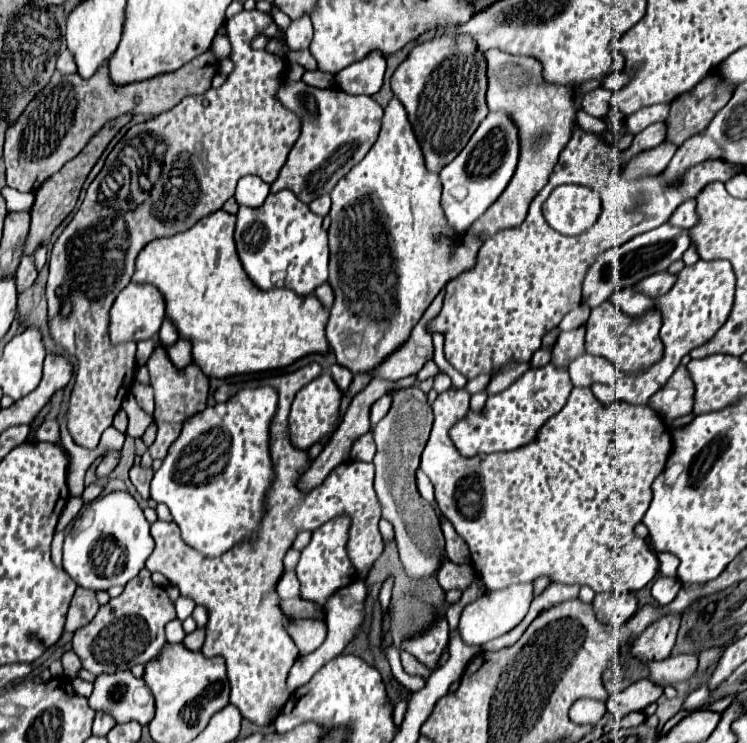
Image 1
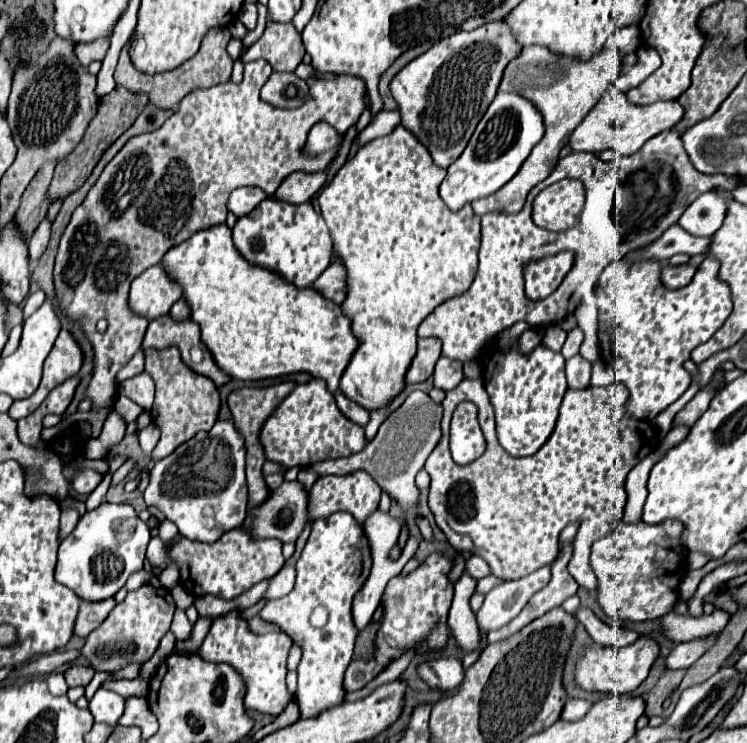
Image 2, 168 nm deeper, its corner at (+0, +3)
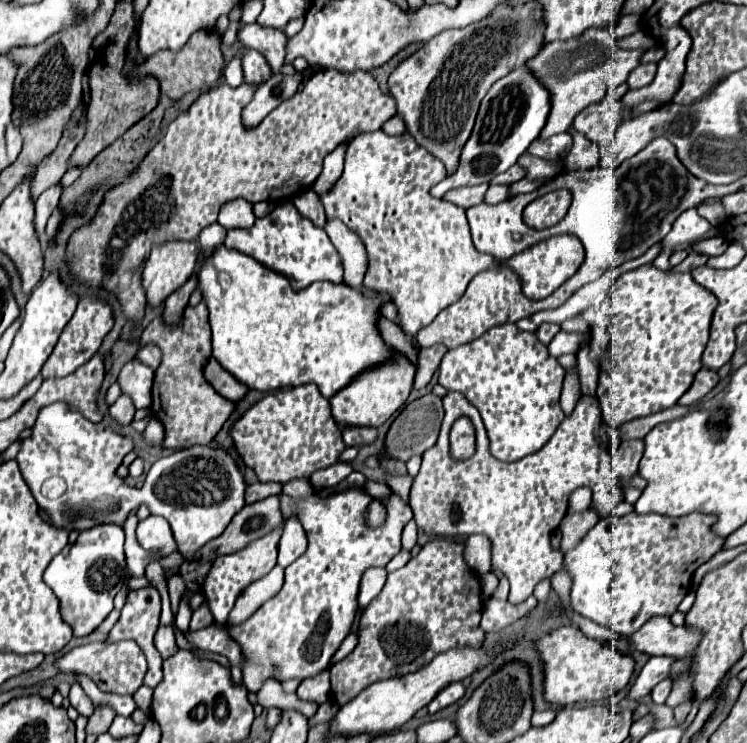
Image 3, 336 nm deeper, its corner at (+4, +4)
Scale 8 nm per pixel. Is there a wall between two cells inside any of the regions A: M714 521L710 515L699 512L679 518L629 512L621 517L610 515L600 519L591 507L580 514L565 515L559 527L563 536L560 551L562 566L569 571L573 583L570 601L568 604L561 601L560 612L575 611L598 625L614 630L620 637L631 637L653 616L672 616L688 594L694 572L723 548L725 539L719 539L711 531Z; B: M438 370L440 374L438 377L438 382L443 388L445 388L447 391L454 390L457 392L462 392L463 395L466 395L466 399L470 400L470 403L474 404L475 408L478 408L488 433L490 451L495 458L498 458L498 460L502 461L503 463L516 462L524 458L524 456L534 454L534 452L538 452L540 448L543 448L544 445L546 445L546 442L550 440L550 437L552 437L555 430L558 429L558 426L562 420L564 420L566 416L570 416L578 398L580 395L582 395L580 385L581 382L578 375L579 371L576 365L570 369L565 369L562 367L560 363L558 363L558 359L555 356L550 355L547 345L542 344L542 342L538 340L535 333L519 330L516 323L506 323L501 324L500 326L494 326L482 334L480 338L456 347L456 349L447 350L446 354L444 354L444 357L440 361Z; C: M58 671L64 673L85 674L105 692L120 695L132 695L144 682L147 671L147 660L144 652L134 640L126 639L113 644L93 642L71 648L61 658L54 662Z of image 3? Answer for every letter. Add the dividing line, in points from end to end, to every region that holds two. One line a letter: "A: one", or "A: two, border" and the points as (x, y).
A: two, border (600, 520), (581, 539), (562, 556)
B: two, border (567, 369), (559, 392), (559, 407), (565, 416)
C: one

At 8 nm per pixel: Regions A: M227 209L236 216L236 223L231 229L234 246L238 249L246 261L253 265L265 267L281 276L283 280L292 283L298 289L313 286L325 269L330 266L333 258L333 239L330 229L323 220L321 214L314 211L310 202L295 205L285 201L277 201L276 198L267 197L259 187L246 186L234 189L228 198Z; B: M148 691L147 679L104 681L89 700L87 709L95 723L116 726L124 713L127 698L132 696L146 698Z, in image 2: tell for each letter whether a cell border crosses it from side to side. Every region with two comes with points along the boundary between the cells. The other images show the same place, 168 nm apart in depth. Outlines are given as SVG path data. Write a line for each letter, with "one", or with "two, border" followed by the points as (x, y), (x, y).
A: two, border (268, 197), (263, 198), (244, 216), (237, 218)
B: two, border (102, 686), (116, 691), (126, 698)

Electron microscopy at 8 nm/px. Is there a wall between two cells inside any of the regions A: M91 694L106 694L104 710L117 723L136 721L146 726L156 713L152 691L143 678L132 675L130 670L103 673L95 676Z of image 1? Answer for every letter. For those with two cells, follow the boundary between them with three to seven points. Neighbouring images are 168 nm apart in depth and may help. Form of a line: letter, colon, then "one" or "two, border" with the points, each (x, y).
A: one

